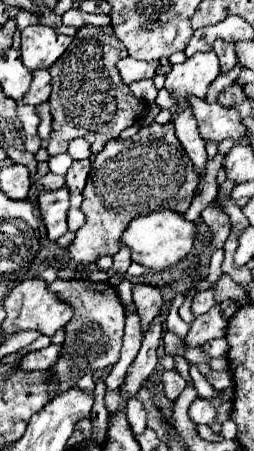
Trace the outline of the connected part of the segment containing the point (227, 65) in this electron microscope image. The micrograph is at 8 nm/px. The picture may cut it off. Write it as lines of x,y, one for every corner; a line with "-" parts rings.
216,40
214,42
214,52
220,58
220,72
230,72
238,64
234,44
226,44
224,40

